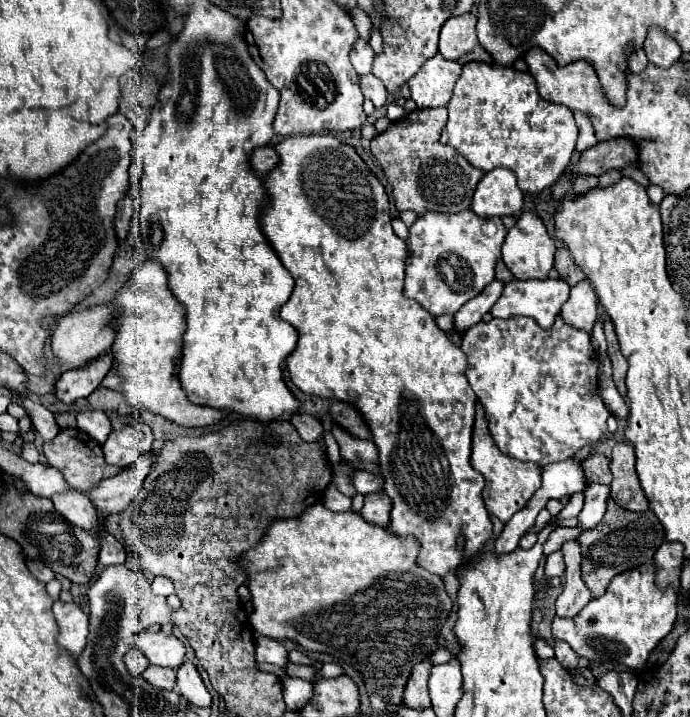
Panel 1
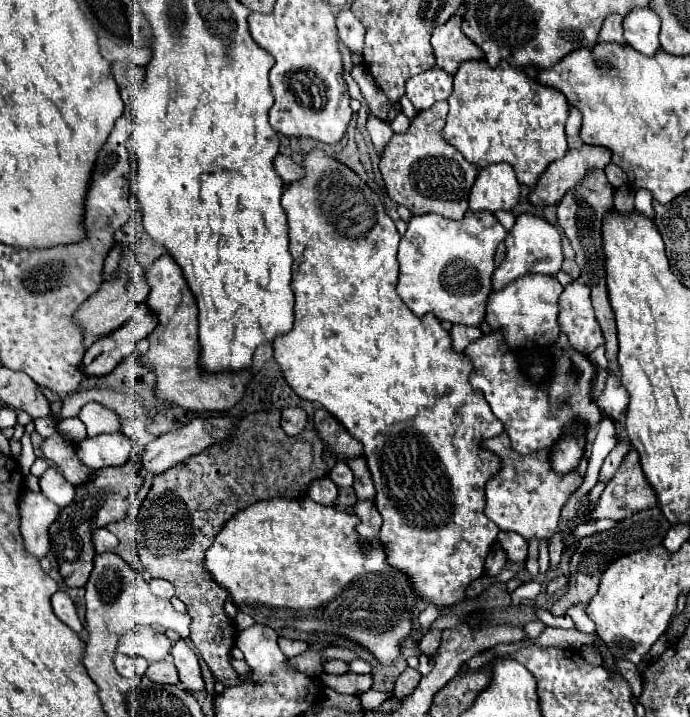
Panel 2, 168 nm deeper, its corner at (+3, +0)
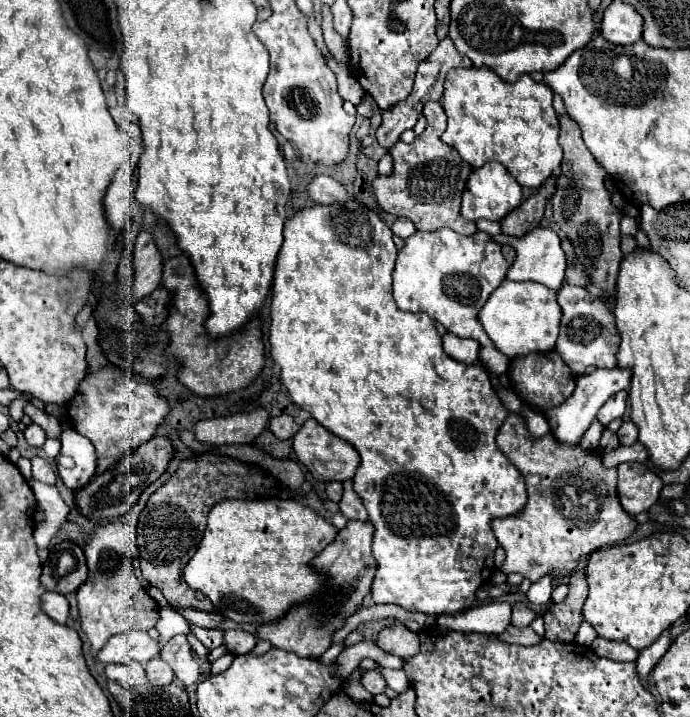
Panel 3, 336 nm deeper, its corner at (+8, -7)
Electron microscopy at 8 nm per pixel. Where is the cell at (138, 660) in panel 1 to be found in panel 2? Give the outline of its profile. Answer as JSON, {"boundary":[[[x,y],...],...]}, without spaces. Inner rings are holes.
{"boundary":[[[115,655],[115,667],[123,677],[137,677],[147,671],[147,659],[143,657],[129,657],[129,655]]]}

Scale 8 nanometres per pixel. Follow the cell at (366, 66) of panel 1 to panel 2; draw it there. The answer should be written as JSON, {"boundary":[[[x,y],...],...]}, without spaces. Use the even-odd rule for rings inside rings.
{"boundary":[[[343,9],[337,15],[337,33],[339,33],[339,39],[347,45],[349,51],[353,51],[353,53],[363,51],[365,27],[361,25],[361,21],[349,9]]]}

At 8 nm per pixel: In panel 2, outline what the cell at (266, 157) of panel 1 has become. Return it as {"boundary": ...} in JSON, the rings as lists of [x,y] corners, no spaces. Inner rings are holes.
{"boundary":[[[285,155],[275,157],[275,169],[283,177],[285,183],[295,183],[305,177],[305,169],[299,163],[295,163],[291,157],[285,157]]]}

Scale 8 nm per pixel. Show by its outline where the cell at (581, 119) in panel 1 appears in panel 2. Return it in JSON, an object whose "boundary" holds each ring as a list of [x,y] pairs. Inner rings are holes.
{"boundary":[[[569,107],[569,117],[567,117],[567,135],[575,137],[579,135],[581,129],[581,113],[575,107]]]}

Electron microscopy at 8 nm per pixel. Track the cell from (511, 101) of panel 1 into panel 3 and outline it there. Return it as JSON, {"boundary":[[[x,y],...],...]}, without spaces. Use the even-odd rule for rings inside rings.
{"boundary":[[[458,68],[450,70],[446,76],[446,90],[442,96],[442,106],[448,116],[448,128],[442,140],[458,150],[460,158],[472,168],[480,168],[486,162],[500,162],[518,180],[522,188],[540,188],[546,178],[550,178],[562,162],[562,148],[558,146],[560,122],[552,108],[552,90],[546,84],[534,82],[528,74],[520,76],[518,82],[508,84],[496,76],[490,68]]]}

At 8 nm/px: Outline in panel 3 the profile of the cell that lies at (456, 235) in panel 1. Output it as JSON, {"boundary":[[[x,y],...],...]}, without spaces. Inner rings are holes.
{"boundary":[[[440,228],[434,232],[414,232],[404,240],[404,248],[398,252],[394,278],[394,300],[404,312],[424,312],[432,320],[440,322],[448,332],[460,338],[474,338],[482,346],[482,362],[494,374],[502,374],[508,368],[510,358],[494,350],[488,340],[478,312],[488,296],[500,286],[506,276],[508,262],[500,254],[500,244],[486,232],[476,232],[472,236],[462,236],[450,228]]]}

